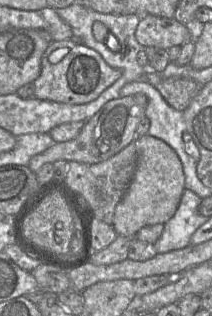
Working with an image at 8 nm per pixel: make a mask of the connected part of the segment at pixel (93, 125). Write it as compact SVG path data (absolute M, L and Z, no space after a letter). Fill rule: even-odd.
M141 93L120 96L108 101L97 113L85 121L76 138L67 142L55 143L42 153L33 156L28 163L28 168L36 173L44 164L54 163L57 160L95 164L109 159L138 137L136 129L145 116L147 103L147 96Z

